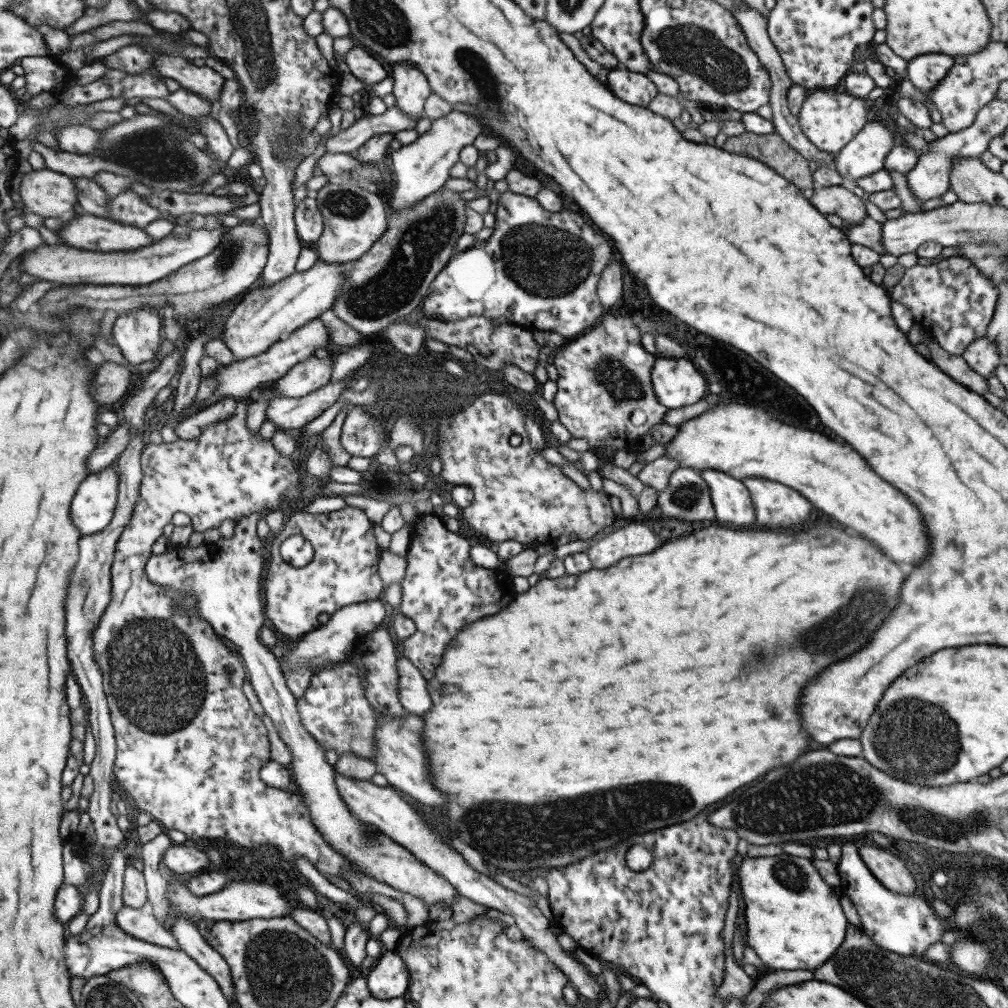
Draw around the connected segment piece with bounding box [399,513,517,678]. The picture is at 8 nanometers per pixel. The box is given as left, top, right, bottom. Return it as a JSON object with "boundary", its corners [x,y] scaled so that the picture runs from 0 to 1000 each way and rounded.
{"boundary":[[[431,509],[415,511],[408,527],[396,604],[412,618],[413,628],[399,636],[399,649],[421,673],[429,673],[444,637],[466,617],[502,603],[513,588],[508,586],[506,569],[495,563],[476,563],[468,558],[464,536],[443,525],[438,513]]]}

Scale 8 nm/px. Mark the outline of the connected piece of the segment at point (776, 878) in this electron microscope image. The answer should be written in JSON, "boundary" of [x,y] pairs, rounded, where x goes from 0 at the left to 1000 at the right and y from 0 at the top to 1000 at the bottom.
{"boundary":[[[775,846],[770,849],[737,850],[732,861],[732,875],[738,891],[740,938],[750,942],[752,950],[768,962],[806,962],[815,958],[837,935],[840,909],[830,882],[821,879],[807,858],[806,852]]]}

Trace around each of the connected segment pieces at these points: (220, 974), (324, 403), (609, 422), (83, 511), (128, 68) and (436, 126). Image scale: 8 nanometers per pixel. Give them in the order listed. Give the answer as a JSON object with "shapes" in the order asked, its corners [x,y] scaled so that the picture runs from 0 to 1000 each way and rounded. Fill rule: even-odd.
{"shapes":[[[[177,911],[169,920],[170,926],[182,942],[188,950],[191,950],[214,974],[218,977],[222,988],[226,992],[232,992],[233,984],[228,964],[228,958],[220,950],[217,944],[210,940],[206,934],[198,928],[193,914]]],[[[341,375],[335,380],[325,380],[300,395],[273,393],[266,398],[263,417],[272,419],[275,427],[295,431],[335,397],[339,387],[345,385],[345,378]]],[[[605,307],[586,324],[585,329],[560,340],[547,352],[547,360],[554,370],[549,400],[554,408],[555,418],[565,429],[565,434],[581,435],[585,446],[591,448],[595,456],[607,457],[605,446],[608,446],[608,450],[619,446],[625,437],[637,435],[647,423],[659,419],[659,412],[663,409],[663,405],[657,403],[649,391],[646,367],[651,355],[639,347],[636,332],[636,327],[627,315],[615,313],[611,307]]],[[[105,463],[95,470],[88,470],[79,479],[70,498],[69,512],[81,532],[98,529],[109,520],[116,501],[117,483],[118,470],[111,463]]],[[[126,45],[99,58],[107,69],[119,68],[129,74],[137,74],[152,65],[152,56],[139,45]]],[[[448,110],[444,115],[429,120],[425,131],[415,135],[409,143],[399,144],[397,149],[388,150],[385,159],[391,173],[392,185],[383,198],[389,212],[409,206],[411,200],[438,187],[447,176],[446,168],[455,160],[458,148],[468,144],[477,132],[476,119],[460,111]]]]}

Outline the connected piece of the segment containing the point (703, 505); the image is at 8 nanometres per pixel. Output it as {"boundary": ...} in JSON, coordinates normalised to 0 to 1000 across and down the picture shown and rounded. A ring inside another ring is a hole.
{"boundary":[[[674,464],[667,469],[663,484],[653,491],[652,501],[657,505],[657,509],[651,510],[650,514],[663,512],[663,514],[678,515],[680,517],[686,516],[687,518],[691,516],[709,516],[709,504],[705,497],[705,486],[702,479],[695,473],[695,470],[688,464]]]}

